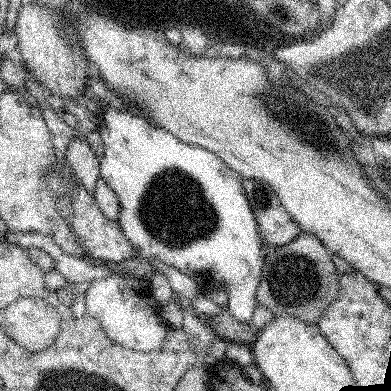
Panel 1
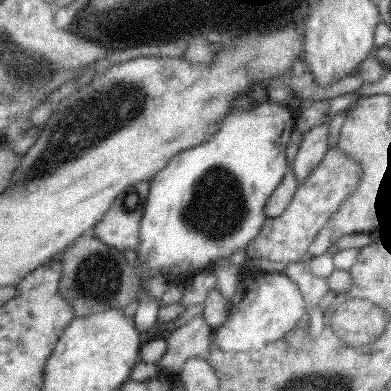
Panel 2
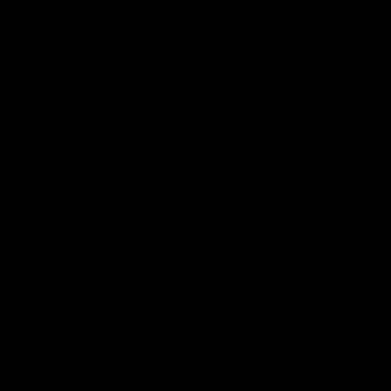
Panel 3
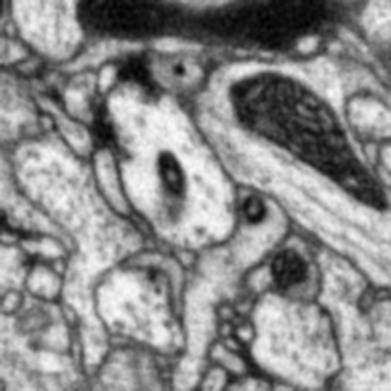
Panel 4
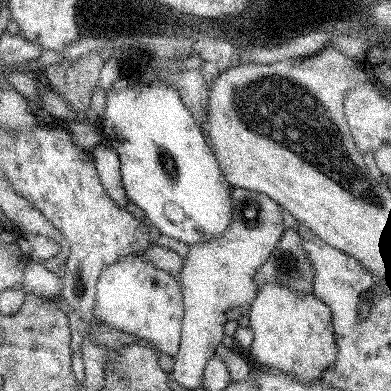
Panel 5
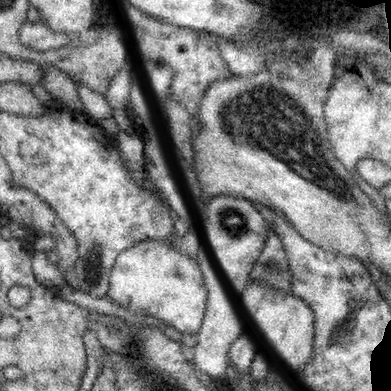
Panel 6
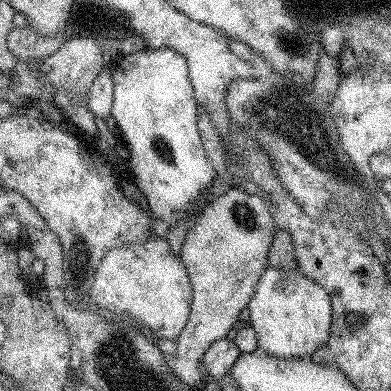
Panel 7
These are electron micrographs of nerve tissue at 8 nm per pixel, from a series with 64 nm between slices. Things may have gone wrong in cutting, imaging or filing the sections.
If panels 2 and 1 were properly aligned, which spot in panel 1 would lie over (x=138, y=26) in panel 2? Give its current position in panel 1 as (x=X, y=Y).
(x=252, y=26)

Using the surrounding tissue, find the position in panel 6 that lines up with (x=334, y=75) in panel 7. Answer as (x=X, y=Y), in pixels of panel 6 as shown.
(x=322, y=82)

